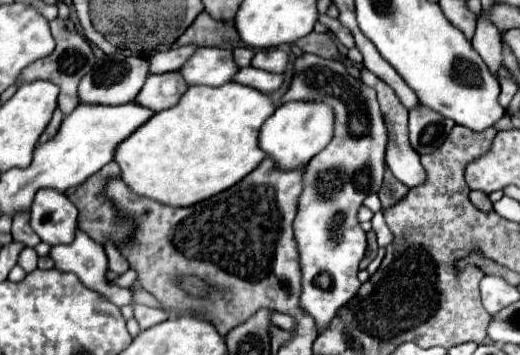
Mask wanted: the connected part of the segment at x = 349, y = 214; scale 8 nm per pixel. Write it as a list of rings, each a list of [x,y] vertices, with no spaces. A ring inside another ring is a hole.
[[[302,55],[294,63],[294,79],[288,89],[288,93],[282,97],[284,103],[294,99],[322,99],[328,105],[334,107],[336,113],[336,125],[334,125],[334,139],[322,149],[306,167],[304,173],[304,191],[298,205],[298,215],[294,219],[294,233],[300,249],[300,269],[302,269],[302,297],[300,305],[306,313],[310,313],[316,319],[318,331],[328,327],[336,311],[346,305],[362,285],[358,281],[358,263],[364,257],[366,251],[366,233],[362,231],[358,223],[358,209],[362,207],[362,201],[370,191],[380,191],[384,181],[384,169],[386,169],[386,143],[388,143],[388,131],[384,125],[384,117],[380,113],[376,91],[372,91],[368,85],[364,85],[360,79],[352,77],[348,69],[342,63],[322,59],[318,55]]]

